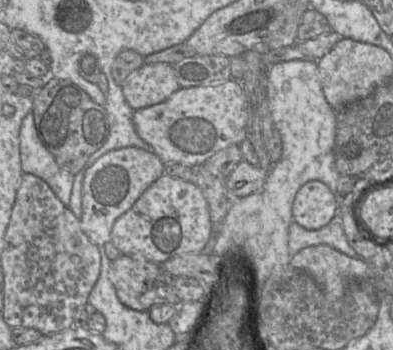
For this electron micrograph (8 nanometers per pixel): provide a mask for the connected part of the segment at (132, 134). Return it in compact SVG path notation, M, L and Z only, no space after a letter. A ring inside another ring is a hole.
M115 83L110 92L107 84L104 108L109 121L107 139L97 151L89 156L83 168L89 164L94 164L97 159L111 150L137 147L152 151L151 146L143 141L135 130L133 122L134 110L126 102L121 86Z

